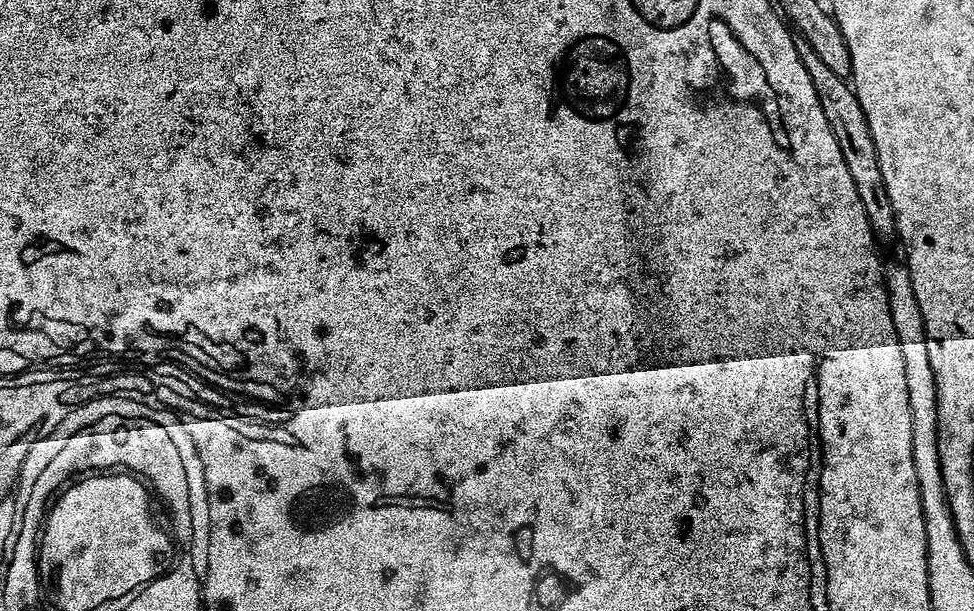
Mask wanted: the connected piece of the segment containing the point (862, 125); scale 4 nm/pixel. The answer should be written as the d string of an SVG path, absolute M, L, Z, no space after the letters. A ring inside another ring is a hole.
M799 34L793 35L792 41L806 66L806 74L810 74L810 82L814 82L814 90L818 94L818 102L822 102L822 114L826 114L826 122L830 122L830 130L834 130L834 139L842 149L842 159L850 170L850 178L854 178L854 186L858 190L858 198L862 198L862 206L866 210L866 218L872 227L877 241L893 239L896 236L896 219L894 206L890 206L890 194L886 194L886 182L882 179L882 166L878 166L878 150L874 146L874 138L870 134L870 122L866 122L866 114L862 110L862 102L858 102L858 94L845 77L834 74L826 62L822 62Z

